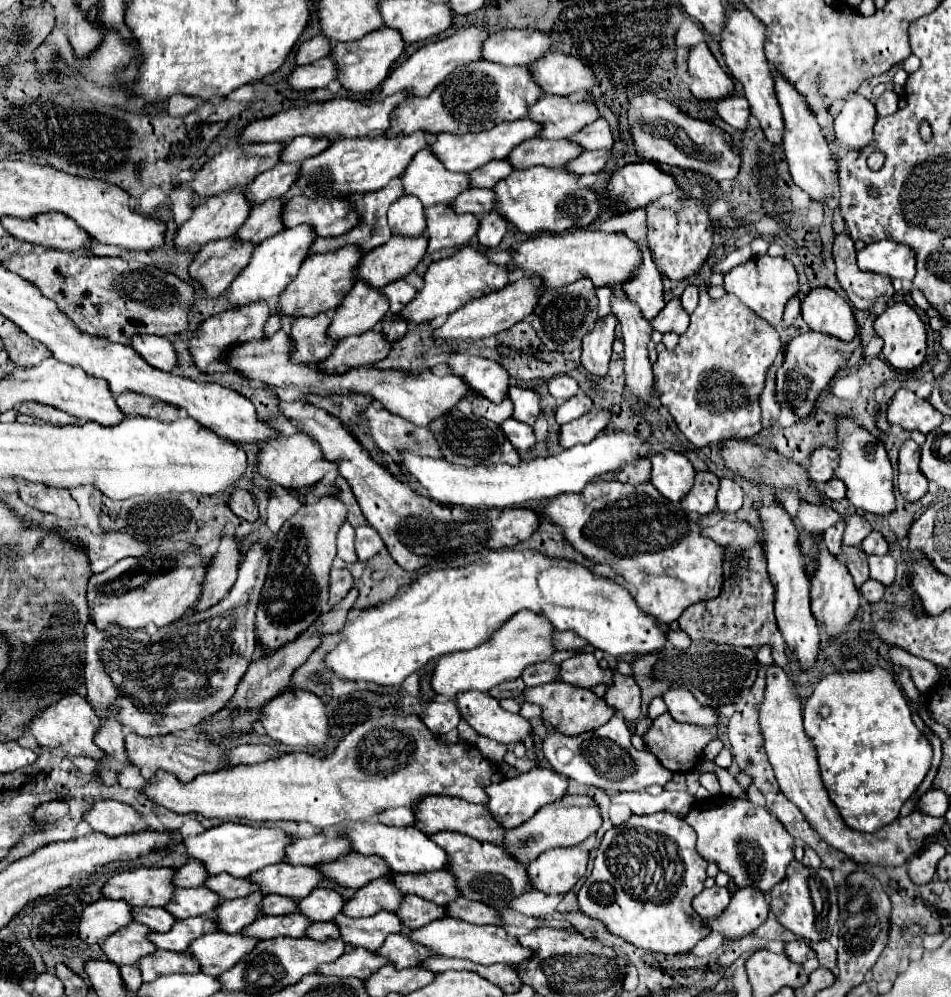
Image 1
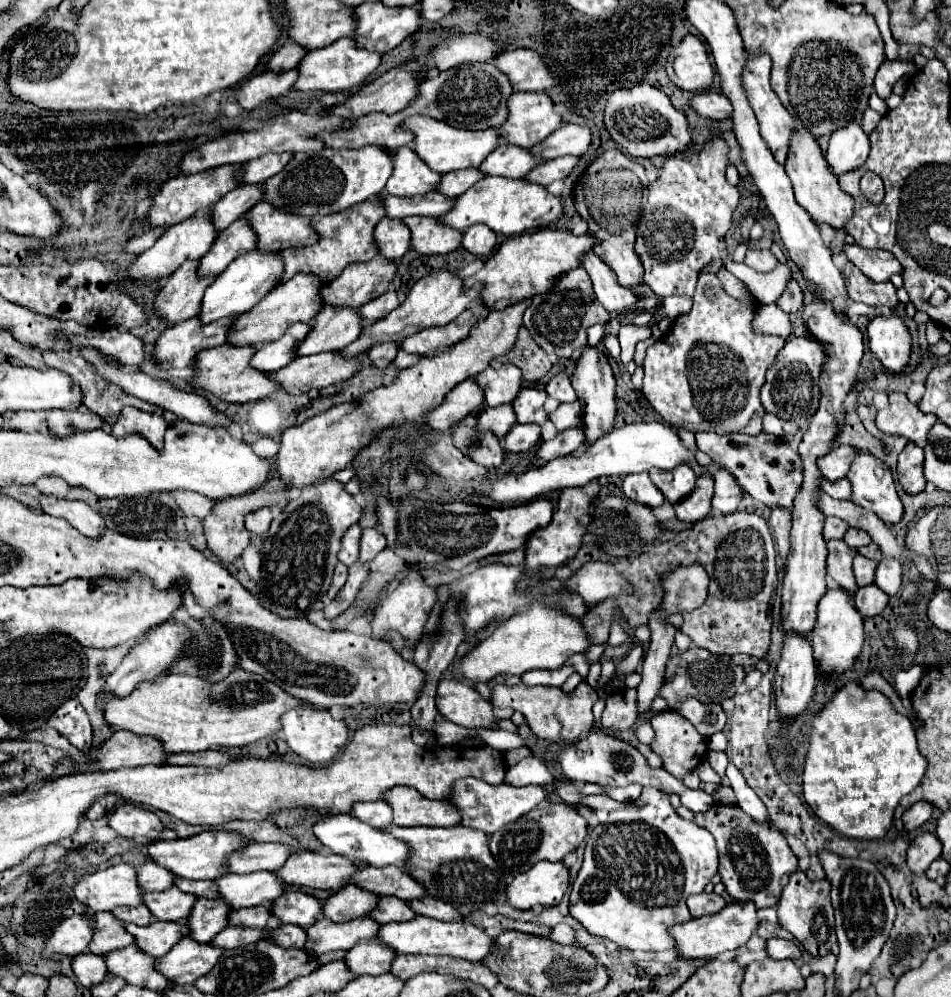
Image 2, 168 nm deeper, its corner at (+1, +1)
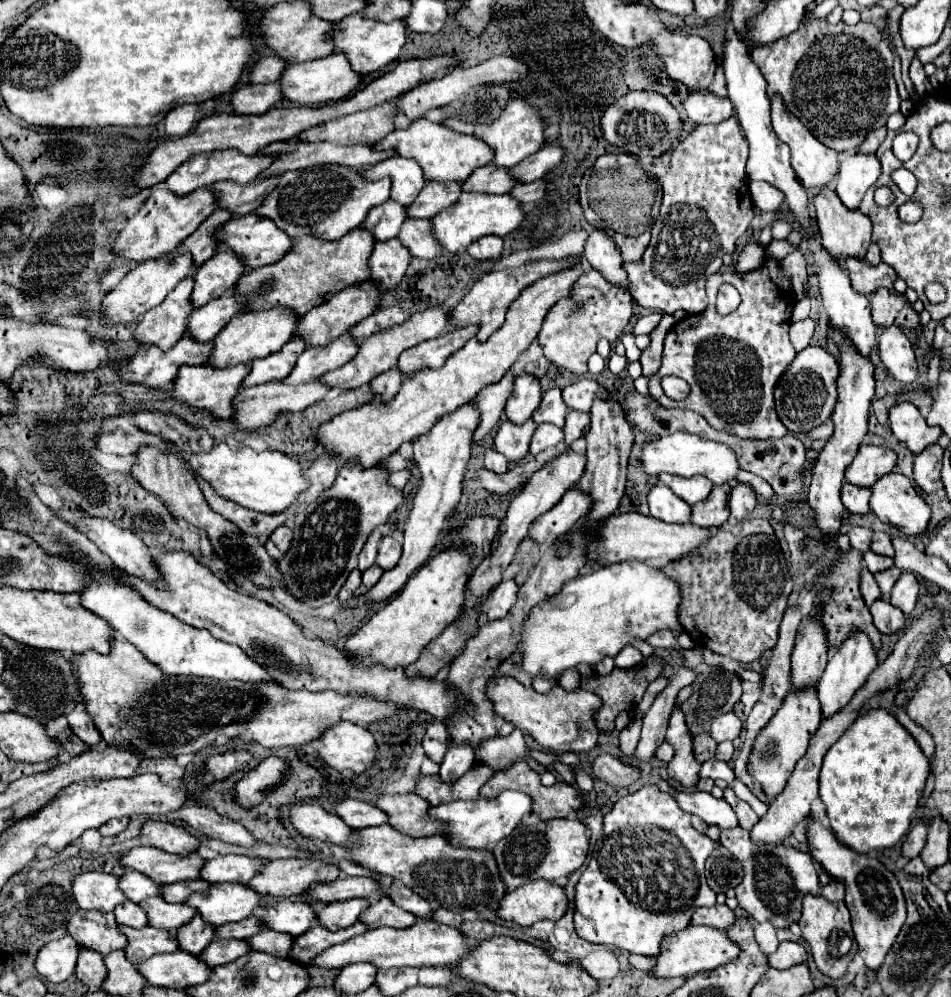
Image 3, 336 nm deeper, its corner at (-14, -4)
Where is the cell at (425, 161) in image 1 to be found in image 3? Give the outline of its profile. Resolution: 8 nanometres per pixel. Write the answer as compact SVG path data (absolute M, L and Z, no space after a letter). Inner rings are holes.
M402 156L388 158L368 170L362 170L362 174L368 180L378 180L378 178L390 176L392 178L392 196L390 198L404 206L412 204L416 200L418 192L428 182L424 178L424 172L418 162L412 158L402 158Z

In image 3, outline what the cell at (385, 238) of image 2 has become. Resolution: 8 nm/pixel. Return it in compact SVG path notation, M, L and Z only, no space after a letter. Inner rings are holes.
M400 238L376 242L374 252L370 256L370 268L372 268L370 278L380 282L382 290L388 290L402 280L406 268L410 266L410 258L412 254L400 242Z

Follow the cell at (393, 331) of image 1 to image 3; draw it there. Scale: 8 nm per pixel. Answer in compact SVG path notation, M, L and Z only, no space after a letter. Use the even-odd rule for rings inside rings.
M392 368L392 370L388 370L388 372L382 372L380 376L376 376L376 378L370 382L372 392L374 392L376 396L380 396L382 400L390 400L392 394L398 392L400 384L402 384L402 372L400 372L398 368Z

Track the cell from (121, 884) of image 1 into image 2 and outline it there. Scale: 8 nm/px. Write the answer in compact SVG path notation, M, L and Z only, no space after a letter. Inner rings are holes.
M127 863L79 877L73 891L77 901L93 911L111 911L117 905L141 905L141 889L137 887L135 869Z

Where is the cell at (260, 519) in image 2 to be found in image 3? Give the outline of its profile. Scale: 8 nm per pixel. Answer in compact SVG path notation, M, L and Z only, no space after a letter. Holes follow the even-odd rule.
M278 526L278 528L272 532L270 540L272 540L282 552L286 552L286 550L288 550L288 544L290 544L290 540L292 540L292 530L290 530L288 526Z

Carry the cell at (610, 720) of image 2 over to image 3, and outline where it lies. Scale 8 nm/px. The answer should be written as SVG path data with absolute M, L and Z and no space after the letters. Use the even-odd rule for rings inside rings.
M634 718L620 732L620 748L622 748L624 756L632 756L634 754L634 750L638 746L638 740L640 740L640 726L642 726L642 720L640 718Z

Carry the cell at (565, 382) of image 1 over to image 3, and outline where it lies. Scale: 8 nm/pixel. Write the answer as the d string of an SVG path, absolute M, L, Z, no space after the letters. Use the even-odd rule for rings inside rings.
M580 378L578 382L566 386L562 390L562 396L564 396L564 402L568 408L580 410L580 412L590 412L592 400L596 396L610 398L610 394L596 380L590 380L590 378Z

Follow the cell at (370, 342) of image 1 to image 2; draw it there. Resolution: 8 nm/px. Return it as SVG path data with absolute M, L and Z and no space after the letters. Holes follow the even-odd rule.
M319 353L297 357L287 367L271 373L271 379L289 395L323 389L355 375L359 359L343 359L339 353Z

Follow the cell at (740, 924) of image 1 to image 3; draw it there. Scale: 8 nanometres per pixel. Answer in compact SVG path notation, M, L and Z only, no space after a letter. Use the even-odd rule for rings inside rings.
M688 926L680 932L674 932L672 936L666 936L662 940L662 952L658 956L658 964L654 974L660 978L672 978L672 976L694 976L704 970L712 970L716 966L728 964L736 960L740 954L740 946L728 936L726 930L710 928L710 926Z

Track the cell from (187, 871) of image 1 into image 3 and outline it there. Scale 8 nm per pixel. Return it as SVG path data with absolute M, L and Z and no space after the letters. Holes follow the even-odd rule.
M126 870L126 874L120 876L120 888L124 888L124 894L132 902L142 902L150 896L162 894L162 884L154 882L150 876L136 870Z

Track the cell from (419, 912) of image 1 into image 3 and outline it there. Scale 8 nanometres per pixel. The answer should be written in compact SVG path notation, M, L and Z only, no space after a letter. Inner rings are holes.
M382 896L378 902L374 902L364 916L360 916L368 924L368 928L380 928L380 926L390 926L390 928L408 928L412 926L418 918L406 910L402 910L398 904L388 900L388 896Z

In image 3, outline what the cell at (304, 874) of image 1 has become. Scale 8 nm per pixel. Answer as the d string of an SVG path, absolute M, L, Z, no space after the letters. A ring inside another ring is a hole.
M224 882L212 884L208 894L192 894L186 902L196 908L204 920L214 926L222 926L226 922L238 922L252 916L254 908L266 906L266 896L246 884Z

